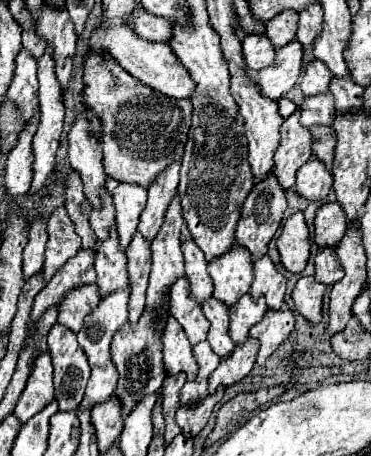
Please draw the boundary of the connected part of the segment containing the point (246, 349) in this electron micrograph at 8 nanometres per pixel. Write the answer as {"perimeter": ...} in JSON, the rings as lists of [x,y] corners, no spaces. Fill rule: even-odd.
{"perimeter":[[[246,338],[242,344],[236,344],[232,354],[220,358],[220,366],[208,378],[208,390],[216,390],[220,384],[230,386],[240,382],[252,370],[258,354],[258,340]]]}

